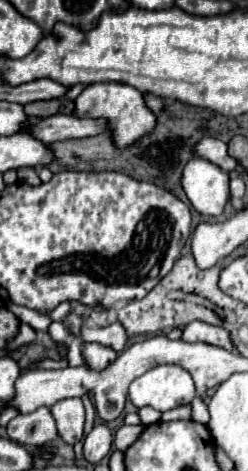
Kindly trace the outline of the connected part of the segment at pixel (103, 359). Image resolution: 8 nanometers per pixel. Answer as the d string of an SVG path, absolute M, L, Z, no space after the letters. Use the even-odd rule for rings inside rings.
M82 343L82 357L92 369L100 371L116 359L116 351L112 347L100 345L100 343Z

